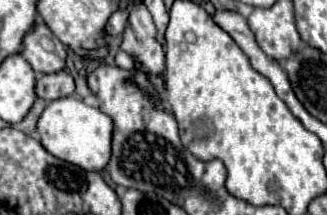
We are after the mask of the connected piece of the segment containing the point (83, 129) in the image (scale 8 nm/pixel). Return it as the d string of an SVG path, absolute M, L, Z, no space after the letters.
M62 97L48 103L38 119L36 131L40 135L42 147L62 161L92 171L102 171L110 161L112 119L96 107L88 107L78 97Z

